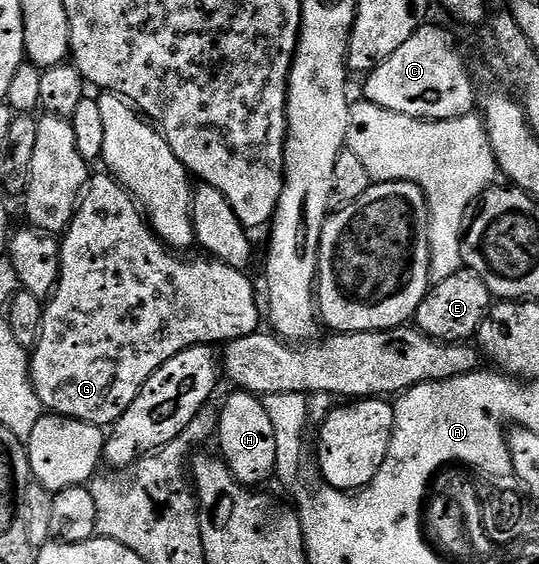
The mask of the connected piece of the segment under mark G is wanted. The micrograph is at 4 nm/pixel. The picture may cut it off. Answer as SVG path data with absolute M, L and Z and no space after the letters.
M94 174L86 183L80 199L77 200L77 211L60 236L61 272L56 291L49 296L44 304L45 312L41 322L41 336L38 337L37 344L31 349L29 357L29 376L42 408L46 412L87 421L96 427L109 429L123 417L123 413L127 413L131 401L135 401L135 397L139 397L139 389L143 389L143 385L147 385L151 373L155 373L160 367L167 365L167 361L171 361L171 357L183 353L183 349L188 347L224 345L239 337L247 337L251 333L262 330L263 307L262 304L261 307L257 304L258 288L257 291L253 288L252 281L245 276L246 272L242 268L220 263L218 259L212 257L185 259L189 257L182 257L180 254L174 253L165 246L164 241L159 239L152 227L149 226L149 221L145 218L137 200L112 175L100 174Z

